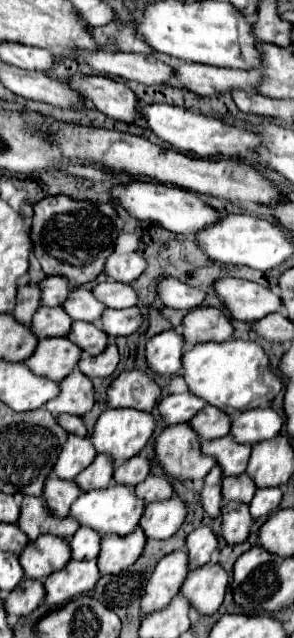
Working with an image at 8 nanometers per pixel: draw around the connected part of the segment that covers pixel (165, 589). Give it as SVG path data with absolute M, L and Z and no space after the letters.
M171 552L167 554L153 570L143 598L141 598L141 610L143 614L151 614L157 610L163 610L173 596L179 594L179 588L189 574L187 566L187 552Z

